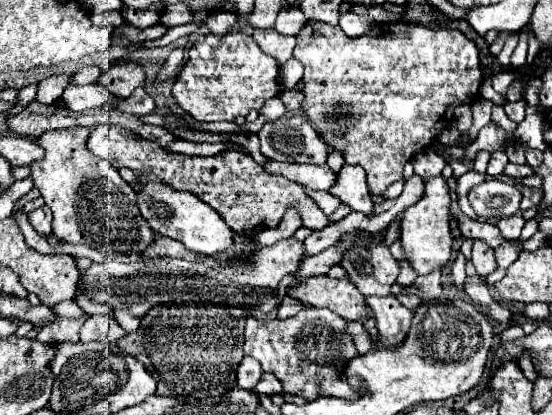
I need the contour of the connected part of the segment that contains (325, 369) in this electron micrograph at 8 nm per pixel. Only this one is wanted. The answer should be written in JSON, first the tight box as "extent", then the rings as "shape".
{"extent":[245,309,357,399],"shape":[[[303,309],[295,317],[285,321],[273,319],[269,323],[259,323],[247,317],[245,325],[245,355],[255,357],[263,371],[273,373],[287,393],[301,395],[303,399],[315,399],[317,395],[331,395],[343,399],[355,399],[357,389],[339,379],[339,371],[345,363],[357,357],[357,349],[345,331],[345,319],[329,309]]]}

